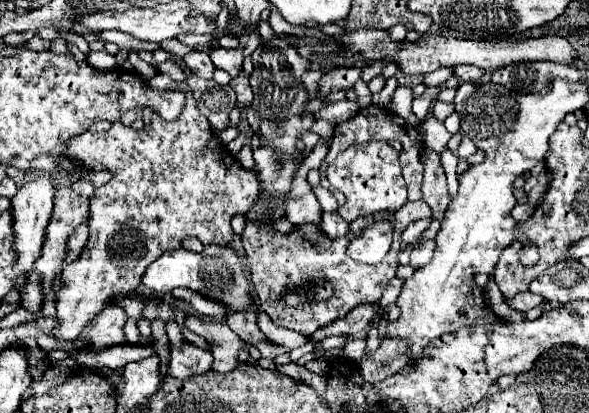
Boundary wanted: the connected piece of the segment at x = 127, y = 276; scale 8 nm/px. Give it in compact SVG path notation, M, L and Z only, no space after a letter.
M178 84L186 92L186 106L178 120L166 122L158 116L152 118L142 130L132 130L122 122L114 122L106 132L86 132L70 140L68 154L78 156L86 166L104 166L114 178L98 188L90 198L90 238L82 256L62 270L62 288L56 294L56 318L58 326L52 336L58 340L76 340L84 326L104 310L112 300L120 296L136 294L142 284L146 266L160 258L166 250L178 250L180 240L196 236L202 244L230 244L234 238L230 218L238 212L248 212L260 196L258 178L254 172L244 170L224 144L214 136L210 122L200 114L192 92Z

